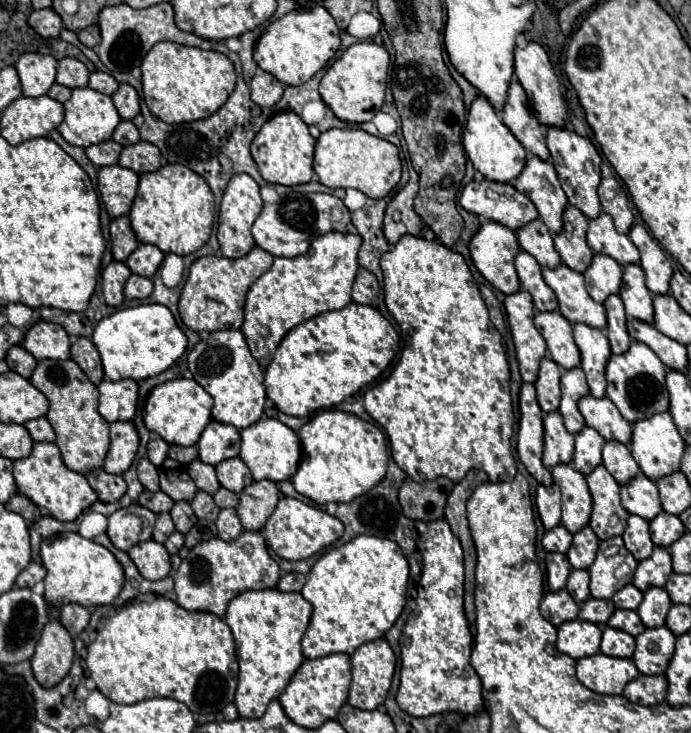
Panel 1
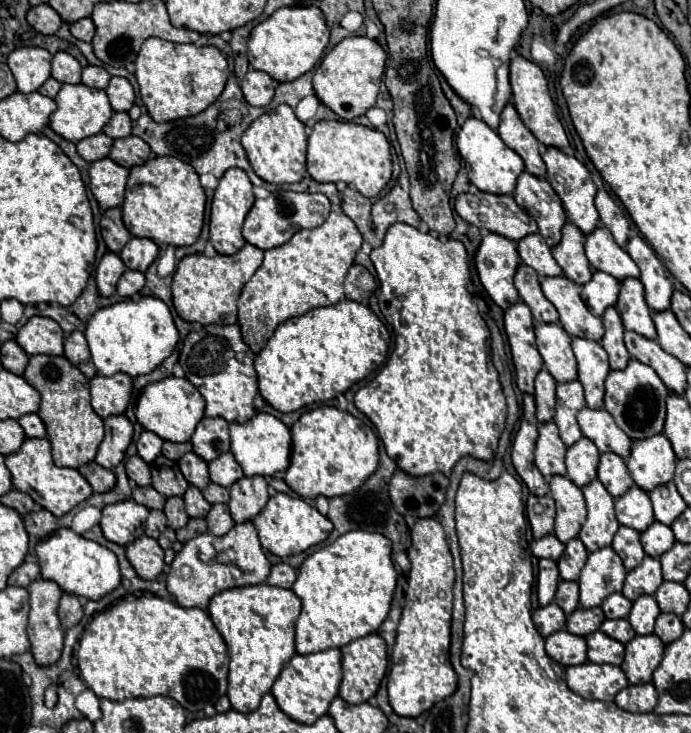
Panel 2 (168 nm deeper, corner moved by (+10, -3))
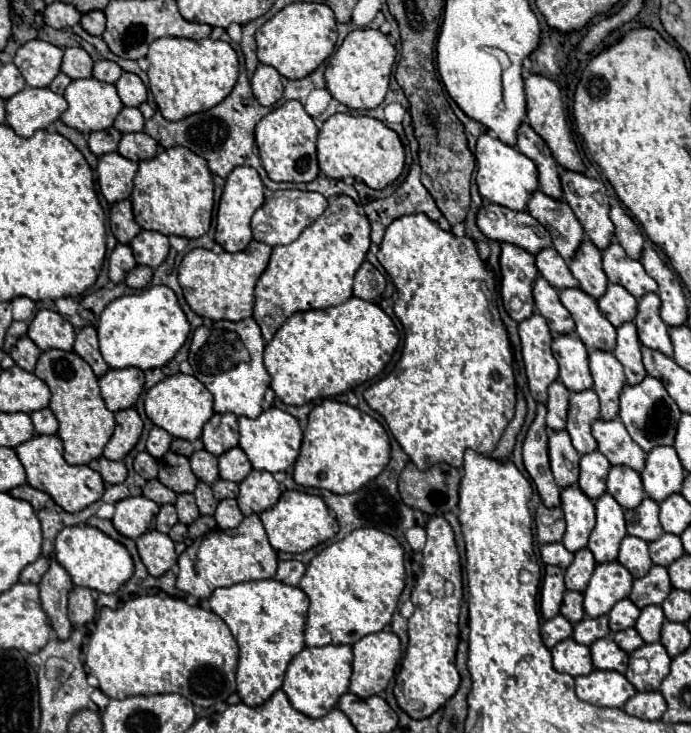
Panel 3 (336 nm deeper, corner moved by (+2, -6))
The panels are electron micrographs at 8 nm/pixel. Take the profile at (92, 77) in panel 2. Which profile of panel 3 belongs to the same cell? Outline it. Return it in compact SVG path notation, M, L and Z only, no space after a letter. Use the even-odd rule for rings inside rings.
M97 61L95 67L93 67L93 77L99 79L99 81L109 81L109 83L115 83L119 77L121 77L123 69L115 63L115 61Z

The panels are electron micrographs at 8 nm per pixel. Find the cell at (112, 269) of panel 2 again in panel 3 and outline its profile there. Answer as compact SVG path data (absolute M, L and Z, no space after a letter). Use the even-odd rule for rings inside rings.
M117 243L117 247L113 249L113 253L109 257L109 279L113 283L121 283L125 279L125 273L129 269L133 269L135 265L137 263L135 263L131 247L123 245L123 243Z

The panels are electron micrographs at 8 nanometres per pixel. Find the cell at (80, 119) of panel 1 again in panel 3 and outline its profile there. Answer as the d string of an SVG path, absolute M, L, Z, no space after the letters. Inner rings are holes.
M95 77L71 81L63 95L69 107L61 115L61 119L81 133L111 127L123 107L115 85L97 81Z

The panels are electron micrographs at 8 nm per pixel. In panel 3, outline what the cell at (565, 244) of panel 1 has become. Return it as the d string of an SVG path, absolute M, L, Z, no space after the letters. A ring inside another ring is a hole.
M589 239L581 243L575 259L569 263L569 269L579 281L581 291L585 291L587 295L599 299L605 293L609 281L605 277L605 271L601 269L601 251Z

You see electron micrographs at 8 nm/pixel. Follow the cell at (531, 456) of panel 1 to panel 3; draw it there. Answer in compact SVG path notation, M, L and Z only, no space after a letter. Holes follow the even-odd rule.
M537 405L537 415L527 431L525 443L523 443L523 461L525 469L529 471L533 483L537 485L537 491L543 499L545 507L557 507L561 489L557 487L551 467L549 467L549 455L547 455L547 425L545 425L547 409L545 405Z

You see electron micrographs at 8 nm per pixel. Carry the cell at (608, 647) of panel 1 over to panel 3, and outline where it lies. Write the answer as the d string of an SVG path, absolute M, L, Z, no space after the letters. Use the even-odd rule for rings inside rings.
M611 637L597 639L593 645L589 645L593 665L603 671L617 671L625 673L629 667L629 655L617 647L617 643Z

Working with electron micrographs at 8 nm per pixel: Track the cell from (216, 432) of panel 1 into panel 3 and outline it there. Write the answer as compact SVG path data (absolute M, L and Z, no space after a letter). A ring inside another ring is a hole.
M215 413L203 427L201 441L209 453L219 457L239 443L237 417L233 413Z

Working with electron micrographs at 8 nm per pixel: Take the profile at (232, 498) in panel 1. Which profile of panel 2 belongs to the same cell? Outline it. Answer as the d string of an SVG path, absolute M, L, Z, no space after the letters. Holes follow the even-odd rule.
M209 484L205 490L203 490L203 496L209 504L225 504L229 502L229 490L223 488L223 486L217 486L217 484Z

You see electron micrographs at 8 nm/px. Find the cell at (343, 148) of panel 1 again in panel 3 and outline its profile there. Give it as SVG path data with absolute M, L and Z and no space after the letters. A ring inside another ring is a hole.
M335 113L319 129L317 159L321 171L331 179L355 177L373 189L383 189L401 175L405 165L405 147L399 135L379 119Z

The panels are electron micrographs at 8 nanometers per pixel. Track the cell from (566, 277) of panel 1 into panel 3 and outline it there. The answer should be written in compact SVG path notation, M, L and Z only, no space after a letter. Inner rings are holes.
M561 289L559 291L561 303L573 315L577 325L579 339L589 349L613 351L615 349L615 327L601 315L597 307L597 299L589 297L581 289Z

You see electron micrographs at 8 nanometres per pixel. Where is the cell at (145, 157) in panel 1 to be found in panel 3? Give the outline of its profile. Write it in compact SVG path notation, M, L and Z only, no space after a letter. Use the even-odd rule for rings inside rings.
M143 131L141 133L125 133L119 141L117 151L131 161L145 161L145 159L157 155L157 141Z

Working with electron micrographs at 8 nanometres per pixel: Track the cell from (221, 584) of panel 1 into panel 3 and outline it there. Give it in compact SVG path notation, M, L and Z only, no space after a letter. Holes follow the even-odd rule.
M259 515L245 517L241 524L228 531L211 531L203 537L197 559L195 559L195 571L205 585L201 593L191 593L197 599L207 599L213 589L217 587L229 587L233 583L241 581L253 581L253 579L271 579L277 571L277 553L273 551L267 533L261 525Z

